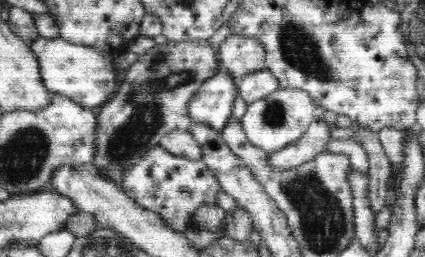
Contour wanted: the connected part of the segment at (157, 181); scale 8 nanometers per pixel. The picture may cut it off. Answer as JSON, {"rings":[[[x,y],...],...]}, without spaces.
{"rings":[[[159,145],[124,171],[121,186],[141,207],[156,212],[172,230],[182,233],[193,226],[192,214],[200,206],[215,204],[216,196],[223,191],[204,162],[173,155]]]}

